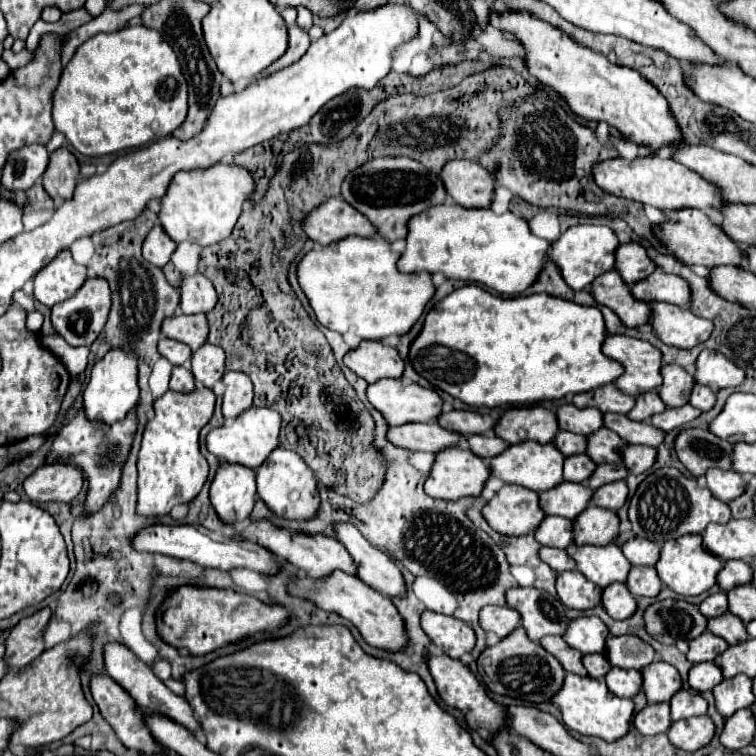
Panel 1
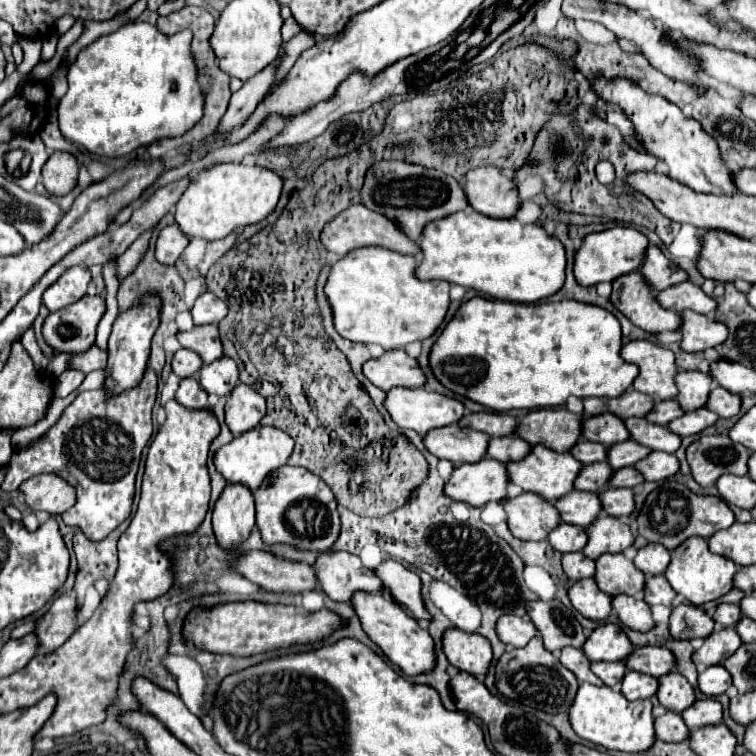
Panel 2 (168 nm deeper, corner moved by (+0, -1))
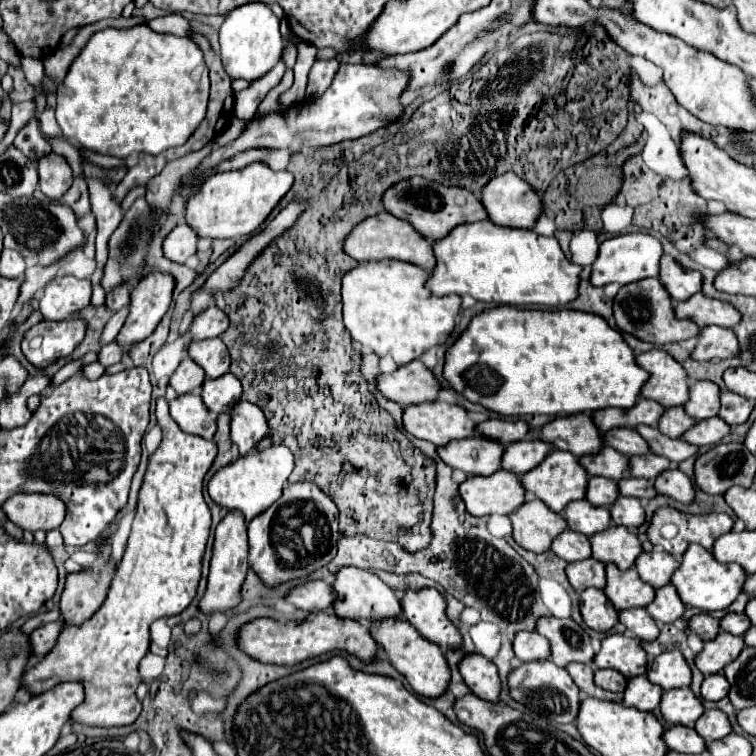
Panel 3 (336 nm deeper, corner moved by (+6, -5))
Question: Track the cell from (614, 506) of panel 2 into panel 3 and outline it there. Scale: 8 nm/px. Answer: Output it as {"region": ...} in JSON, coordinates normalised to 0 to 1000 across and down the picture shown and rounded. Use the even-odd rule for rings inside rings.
{"region":[[[816,657],[816,663],[808,668],[808,689],[813,694],[824,694],[824,697],[843,697],[853,689],[853,676],[845,665],[845,660],[840,657]]]}

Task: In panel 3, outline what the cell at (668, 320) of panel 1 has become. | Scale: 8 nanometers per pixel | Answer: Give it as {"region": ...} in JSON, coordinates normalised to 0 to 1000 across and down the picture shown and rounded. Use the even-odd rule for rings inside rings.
{"region":[[[940,430],[940,433],[927,433],[914,472],[919,478],[940,478],[940,475],[972,472],[975,467],[978,467],[978,454],[972,440],[967,435]]]}

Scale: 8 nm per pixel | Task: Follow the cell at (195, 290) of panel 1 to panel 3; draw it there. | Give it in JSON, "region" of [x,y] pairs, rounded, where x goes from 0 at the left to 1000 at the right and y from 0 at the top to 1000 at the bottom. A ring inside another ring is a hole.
{"region":[[[279,403],[255,419],[250,430],[250,440],[258,451],[279,448],[279,446],[290,446],[300,433],[303,433],[303,419],[290,406]]]}

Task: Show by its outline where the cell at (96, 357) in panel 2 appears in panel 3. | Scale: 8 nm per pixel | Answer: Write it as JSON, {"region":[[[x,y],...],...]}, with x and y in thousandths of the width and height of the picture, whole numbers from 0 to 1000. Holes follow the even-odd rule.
{"region":[[[144,454],[144,456],[139,456],[139,459],[131,464],[131,480],[134,480],[136,485],[144,485],[144,483],[149,483],[149,480],[157,480],[160,472],[163,472],[163,467],[165,467],[165,464],[160,464],[160,459],[149,459],[149,454]]]}

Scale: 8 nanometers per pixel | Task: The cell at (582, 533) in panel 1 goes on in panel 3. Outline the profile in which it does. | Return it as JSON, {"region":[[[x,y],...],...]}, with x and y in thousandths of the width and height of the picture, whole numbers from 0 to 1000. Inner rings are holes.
{"region":[[[803,697],[792,708],[782,710],[784,737],[798,745],[813,745],[819,753],[837,750],[840,739],[848,734],[848,718],[843,708],[829,697]]]}

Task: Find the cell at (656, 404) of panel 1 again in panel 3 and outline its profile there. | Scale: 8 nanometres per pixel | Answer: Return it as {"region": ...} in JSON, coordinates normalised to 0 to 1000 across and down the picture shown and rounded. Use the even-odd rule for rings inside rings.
{"region":[[[885,538],[885,541],[880,541],[880,546],[874,549],[869,565],[872,565],[872,570],[874,570],[877,575],[896,581],[896,578],[901,578],[901,573],[906,573],[914,562],[919,562],[919,554],[911,552],[911,549],[903,544],[903,538]]]}

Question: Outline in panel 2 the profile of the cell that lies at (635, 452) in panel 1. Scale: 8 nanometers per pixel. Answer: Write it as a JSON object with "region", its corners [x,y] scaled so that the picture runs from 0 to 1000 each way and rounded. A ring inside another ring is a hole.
{"region":[[[864,597],[851,607],[851,612],[843,612],[840,618],[853,628],[853,636],[874,636],[890,631],[898,623],[898,610],[893,602]]]}

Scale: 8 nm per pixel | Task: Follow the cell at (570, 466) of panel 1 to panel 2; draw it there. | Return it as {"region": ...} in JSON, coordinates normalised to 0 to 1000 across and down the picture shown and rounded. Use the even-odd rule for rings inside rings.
{"region":[[[787,612],[787,615],[774,615],[769,620],[769,628],[763,631],[761,647],[766,649],[782,649],[782,652],[795,652],[806,644],[806,634],[811,628],[811,620],[806,612]]]}

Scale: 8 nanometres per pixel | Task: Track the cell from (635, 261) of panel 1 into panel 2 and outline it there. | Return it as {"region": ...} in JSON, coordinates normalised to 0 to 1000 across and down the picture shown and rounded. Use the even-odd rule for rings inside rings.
{"region":[[[869,324],[858,327],[856,343],[848,353],[848,361],[856,369],[856,374],[861,377],[866,390],[877,382],[885,382],[885,380],[911,369],[911,364],[903,356],[898,356],[890,345],[885,345]]]}

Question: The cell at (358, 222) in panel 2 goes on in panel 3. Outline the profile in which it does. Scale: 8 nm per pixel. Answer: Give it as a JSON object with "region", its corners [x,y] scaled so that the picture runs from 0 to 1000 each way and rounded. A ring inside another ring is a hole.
{"region":[[[501,282],[493,287],[480,290],[480,295],[472,295],[464,308],[459,311],[456,321],[456,335],[462,340],[467,340],[470,345],[501,345],[501,343],[528,343],[528,345],[538,345],[546,351],[554,351],[565,358],[570,358],[575,353],[575,340],[570,332],[570,319],[560,316],[538,292],[530,292],[515,282]]]}

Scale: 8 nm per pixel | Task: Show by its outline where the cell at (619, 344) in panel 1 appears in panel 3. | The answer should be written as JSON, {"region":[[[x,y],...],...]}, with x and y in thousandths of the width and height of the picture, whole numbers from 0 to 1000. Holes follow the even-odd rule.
{"region":[[[861,462],[840,472],[845,485],[858,493],[848,525],[864,528],[877,538],[903,536],[911,528],[906,488],[877,462]]]}

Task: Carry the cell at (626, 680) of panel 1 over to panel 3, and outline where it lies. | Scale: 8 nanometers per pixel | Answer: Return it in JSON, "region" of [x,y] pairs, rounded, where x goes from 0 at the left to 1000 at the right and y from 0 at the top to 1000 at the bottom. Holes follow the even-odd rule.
{"region":[[[845,893],[840,898],[832,898],[829,911],[824,917],[824,930],[829,935],[843,935],[848,940],[864,940],[874,927],[877,911],[866,903],[861,903],[853,893]]]}

